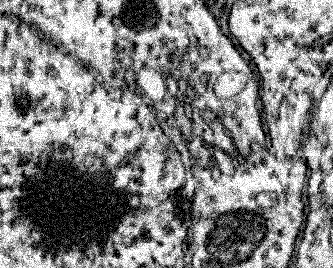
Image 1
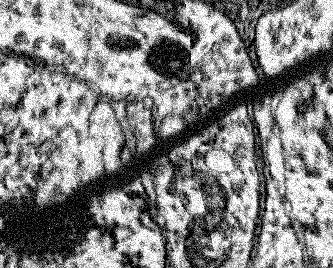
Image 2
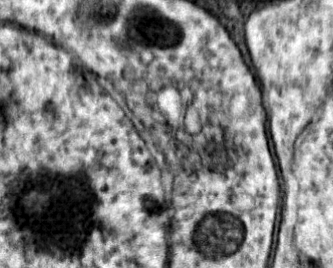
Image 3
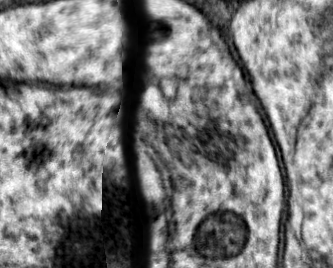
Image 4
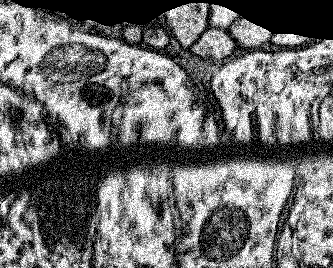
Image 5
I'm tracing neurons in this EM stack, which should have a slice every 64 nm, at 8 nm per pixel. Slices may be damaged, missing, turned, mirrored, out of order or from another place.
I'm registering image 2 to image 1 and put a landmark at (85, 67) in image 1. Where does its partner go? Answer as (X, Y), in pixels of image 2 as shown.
(108, 103)

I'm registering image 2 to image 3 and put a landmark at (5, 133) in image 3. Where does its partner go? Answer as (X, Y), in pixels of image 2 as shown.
(8, 163)

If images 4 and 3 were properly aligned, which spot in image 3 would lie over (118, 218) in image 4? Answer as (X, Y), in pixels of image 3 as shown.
(76, 213)

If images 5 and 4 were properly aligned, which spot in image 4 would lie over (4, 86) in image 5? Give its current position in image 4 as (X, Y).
(82, 88)

